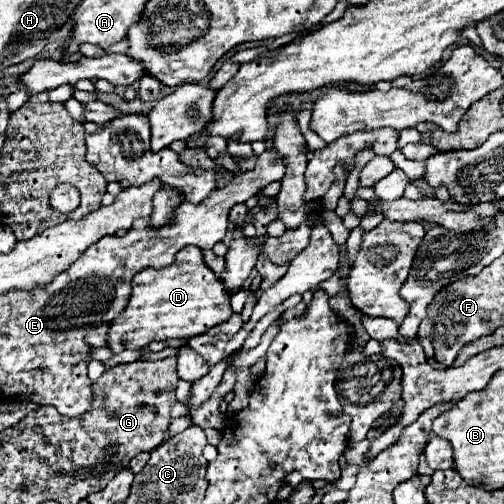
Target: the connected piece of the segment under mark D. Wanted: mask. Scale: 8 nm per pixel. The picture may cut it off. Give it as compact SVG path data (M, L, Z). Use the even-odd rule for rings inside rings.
M185 247L175 255L175 263L165 269L145 269L141 275L133 277L133 291L125 311L111 321L107 333L107 345L113 353L121 353L123 349L145 349L151 341L165 341L171 337L193 337L209 331L211 327L227 321L233 315L229 305L229 295L225 295L225 287L221 287L221 279L205 265L199 247Z

